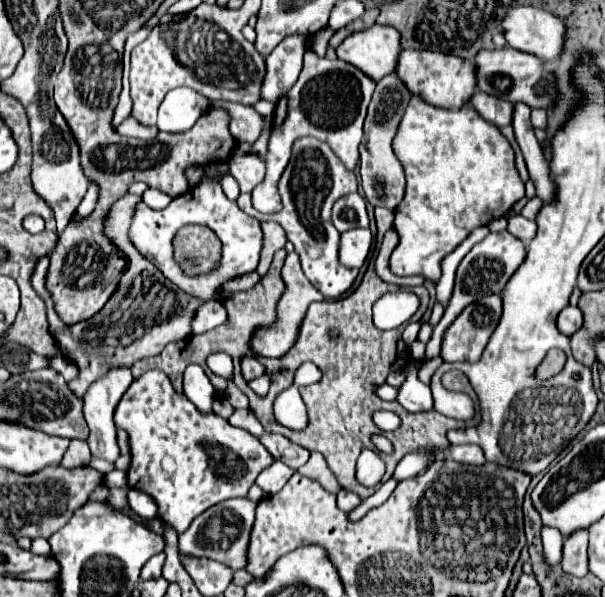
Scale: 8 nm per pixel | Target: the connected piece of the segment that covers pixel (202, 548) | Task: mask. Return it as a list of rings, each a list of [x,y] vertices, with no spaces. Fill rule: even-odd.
[[[247,497],[227,499],[221,501],[219,505],[213,505],[211,509],[207,509],[207,513],[195,517],[191,527],[179,535],[177,539],[179,555],[209,557],[209,559],[247,559],[249,535],[255,521],[255,507],[257,503],[249,501]]]

